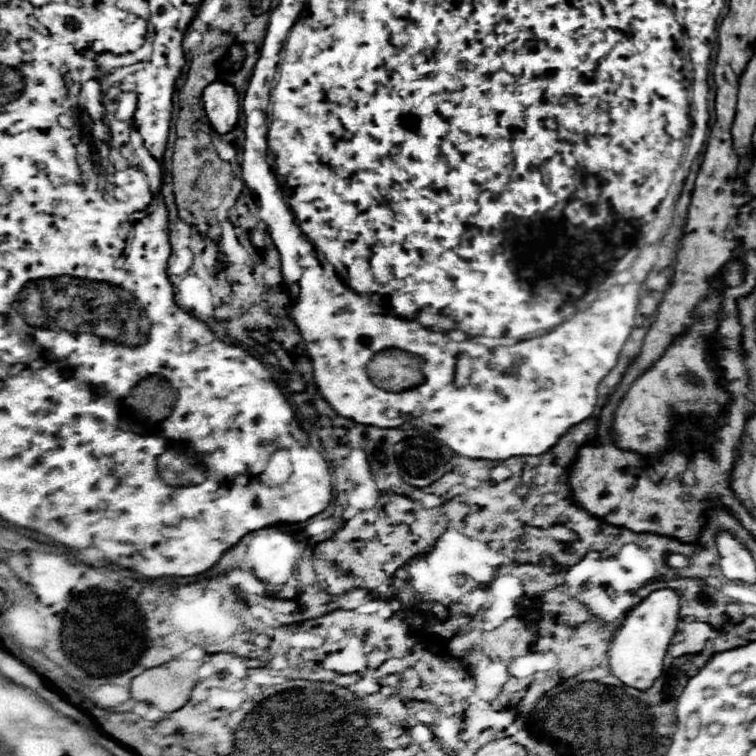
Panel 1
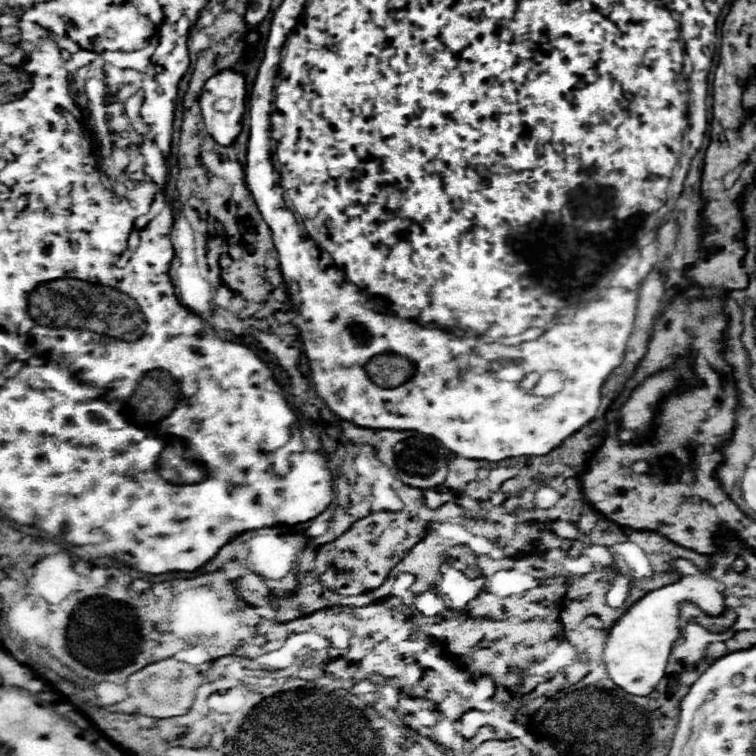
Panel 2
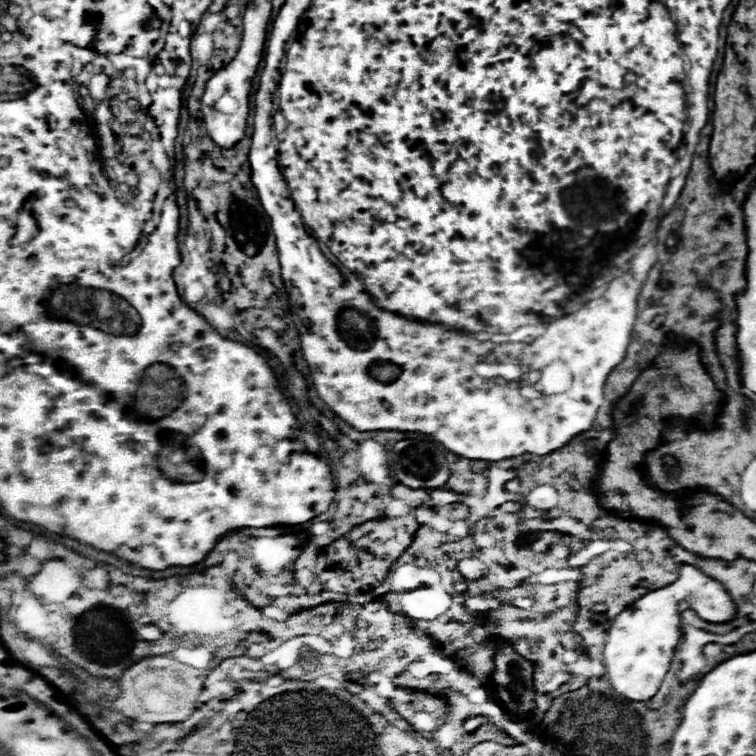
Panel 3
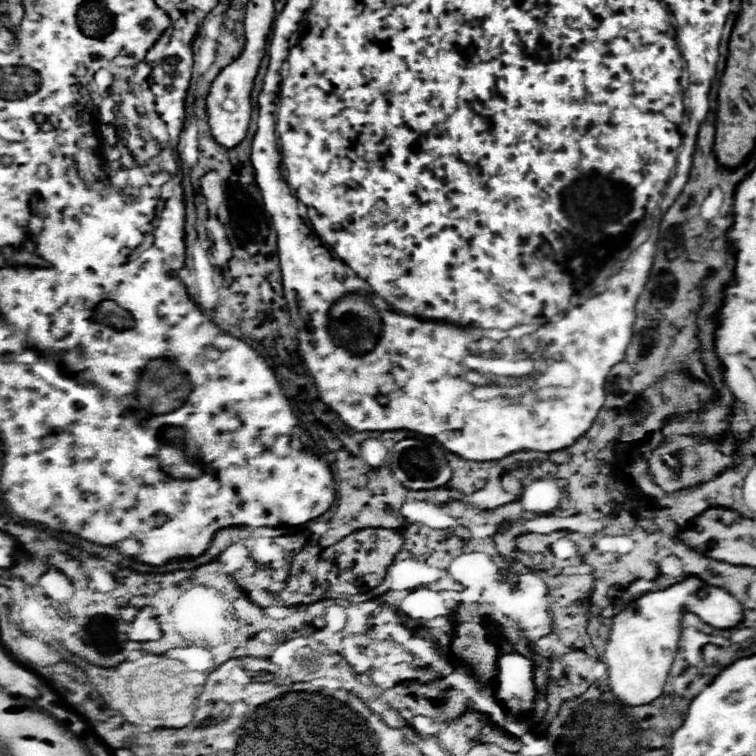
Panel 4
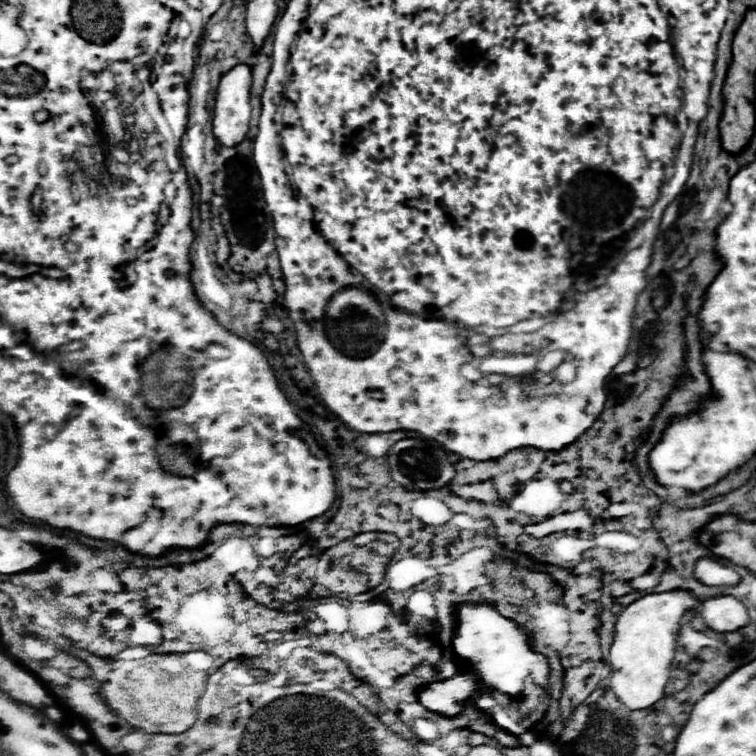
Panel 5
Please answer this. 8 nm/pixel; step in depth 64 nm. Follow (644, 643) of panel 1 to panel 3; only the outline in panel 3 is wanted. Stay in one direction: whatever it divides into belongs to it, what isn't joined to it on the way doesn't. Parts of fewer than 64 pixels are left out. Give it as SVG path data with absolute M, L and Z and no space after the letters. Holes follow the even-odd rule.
M680 566L678 580L660 590L652 590L624 608L610 624L604 648L604 666L612 688L626 696L626 700L646 702L656 696L660 684L670 670L670 662L681 638L681 612L690 606L702 620L712 624L726 624L736 618L736 604L732 596L722 590L722 584L706 578L694 566ZM682 602L686 606L682 606Z

